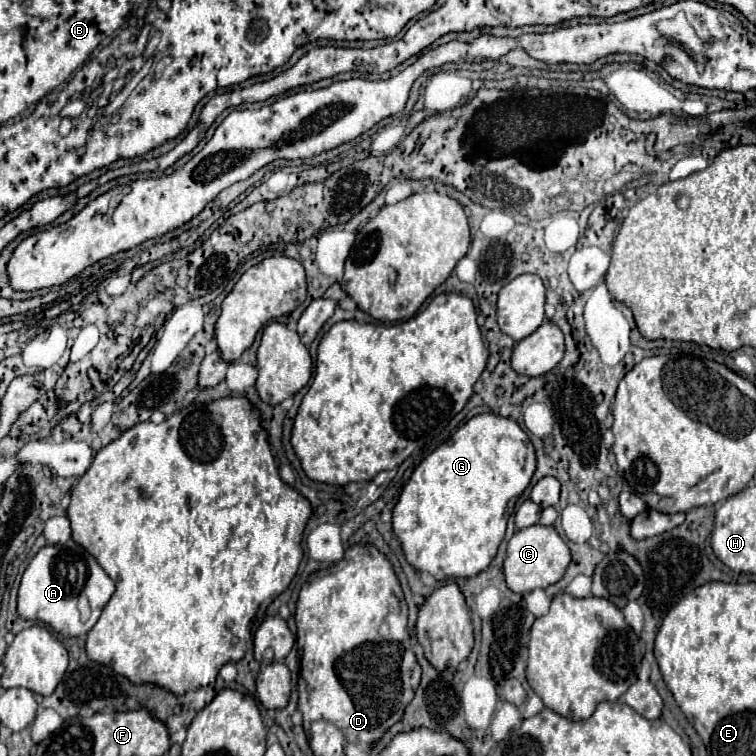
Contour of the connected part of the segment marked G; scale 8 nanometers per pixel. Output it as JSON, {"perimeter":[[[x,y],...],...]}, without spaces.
{"perimeter":[[[491,412],[473,416],[473,418],[471,418],[467,424],[463,424],[445,444],[441,444],[437,450],[433,450],[433,452],[415,468],[415,472],[411,474],[407,486],[405,486],[403,492],[401,492],[401,498],[399,498],[399,502],[397,502],[395,510],[393,510],[393,532],[397,534],[397,538],[399,538],[401,544],[403,544],[403,552],[405,552],[407,562],[409,562],[413,568],[417,568],[419,572],[429,572],[429,574],[435,576],[437,580],[443,580],[443,578],[459,578],[459,576],[469,578],[469,576],[475,576],[475,574],[479,574],[481,570],[485,570],[485,568],[491,564],[491,560],[495,558],[501,540],[505,538],[505,526],[507,526],[507,514],[505,514],[505,512],[507,512],[509,500],[519,498],[519,496],[525,492],[525,488],[531,484],[531,478],[533,478],[535,470],[537,470],[535,448],[533,448],[529,436],[519,428],[519,424],[517,424],[515,420],[503,418],[503,416],[497,416],[497,414],[491,414]]]}

